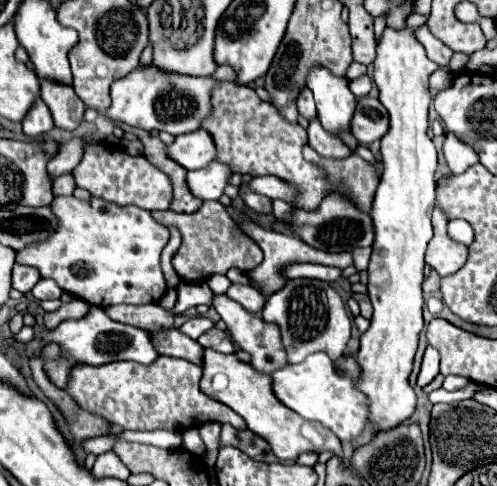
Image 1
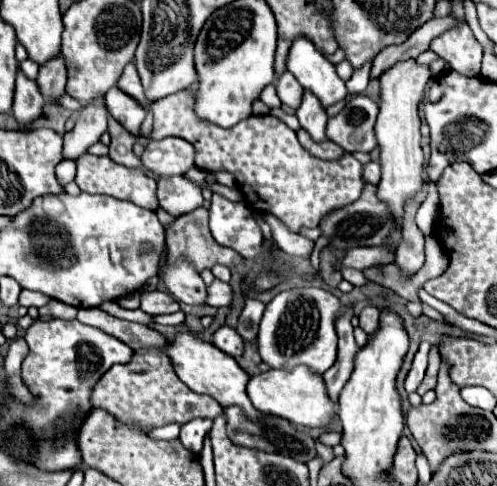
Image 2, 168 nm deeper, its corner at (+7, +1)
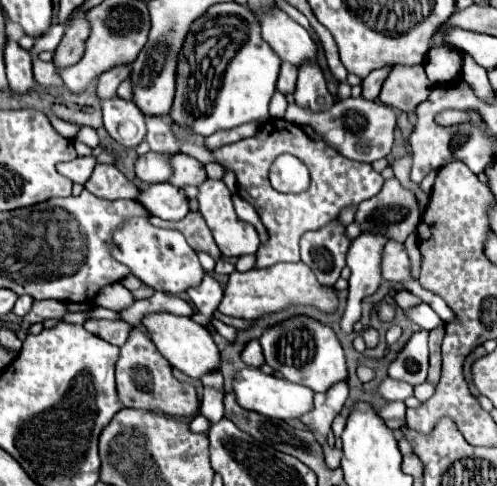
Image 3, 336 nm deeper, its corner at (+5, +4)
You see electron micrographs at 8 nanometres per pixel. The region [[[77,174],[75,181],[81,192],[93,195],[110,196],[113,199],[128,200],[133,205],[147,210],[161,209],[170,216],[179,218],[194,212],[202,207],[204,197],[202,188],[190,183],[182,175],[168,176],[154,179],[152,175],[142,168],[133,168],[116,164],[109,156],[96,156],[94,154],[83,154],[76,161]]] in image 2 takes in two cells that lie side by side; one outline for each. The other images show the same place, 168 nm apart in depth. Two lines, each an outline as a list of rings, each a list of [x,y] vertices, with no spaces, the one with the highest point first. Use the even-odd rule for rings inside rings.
[[[83,154],[76,161],[77,174],[75,181],[81,192],[93,195],[110,196],[113,199],[128,200],[133,205],[147,210],[158,209],[156,200],[157,180],[142,168],[133,168],[116,164],[109,156]]]
[[[182,175],[168,176],[157,180],[156,200],[158,209],[179,218],[202,207],[202,188],[190,183]]]

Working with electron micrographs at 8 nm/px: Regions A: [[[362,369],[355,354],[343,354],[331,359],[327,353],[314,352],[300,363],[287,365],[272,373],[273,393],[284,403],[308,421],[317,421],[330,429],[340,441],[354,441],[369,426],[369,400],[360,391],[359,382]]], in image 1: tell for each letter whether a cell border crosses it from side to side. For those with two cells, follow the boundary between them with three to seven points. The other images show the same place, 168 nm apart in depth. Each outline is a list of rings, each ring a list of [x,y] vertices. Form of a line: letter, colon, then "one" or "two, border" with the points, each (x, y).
A: one

